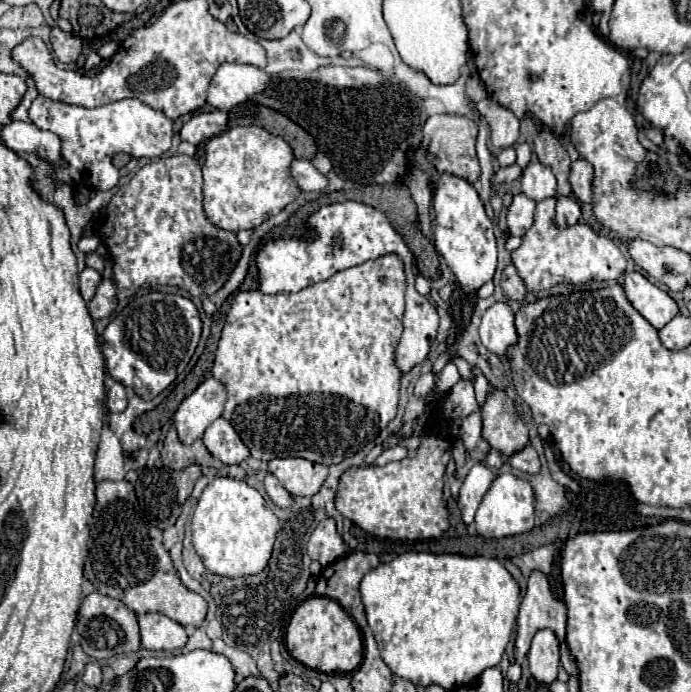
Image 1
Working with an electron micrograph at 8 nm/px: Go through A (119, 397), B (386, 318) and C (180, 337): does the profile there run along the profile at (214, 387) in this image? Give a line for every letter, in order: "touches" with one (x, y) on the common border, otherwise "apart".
A: apart
B: touches (225, 389)
C: apart

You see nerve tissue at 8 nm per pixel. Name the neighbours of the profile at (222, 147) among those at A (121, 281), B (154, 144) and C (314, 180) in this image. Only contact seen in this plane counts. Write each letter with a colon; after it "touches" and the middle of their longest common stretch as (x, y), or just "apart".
A: touches (203, 208)
B: apart
C: touches (293, 178)

